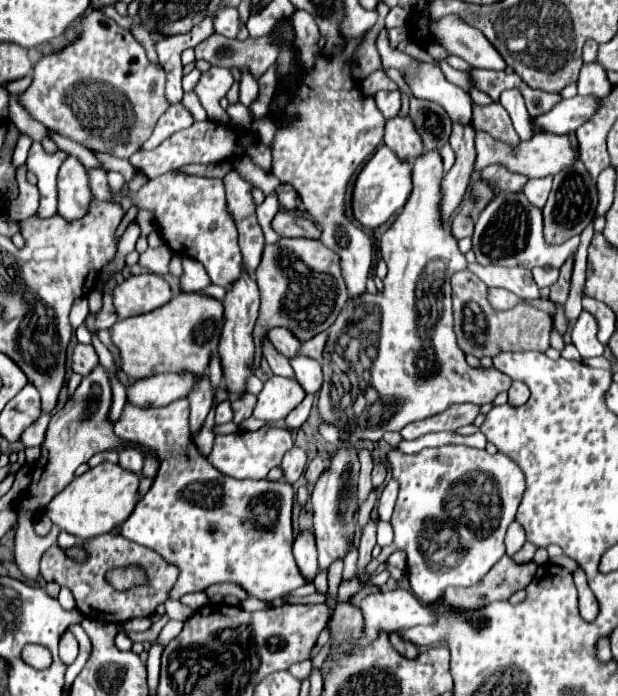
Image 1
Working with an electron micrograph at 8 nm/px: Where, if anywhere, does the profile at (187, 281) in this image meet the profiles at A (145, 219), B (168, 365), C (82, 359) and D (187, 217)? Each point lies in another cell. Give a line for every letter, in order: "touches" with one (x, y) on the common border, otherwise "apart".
A: apart
B: touches (188, 291)
C: apart
D: touches (202, 266)

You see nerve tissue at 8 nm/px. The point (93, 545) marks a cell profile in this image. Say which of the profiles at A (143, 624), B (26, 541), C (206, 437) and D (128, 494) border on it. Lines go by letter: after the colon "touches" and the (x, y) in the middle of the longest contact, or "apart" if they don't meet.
A: touches (135, 618)
B: touches (42, 557)
C: apart
D: touches (95, 536)

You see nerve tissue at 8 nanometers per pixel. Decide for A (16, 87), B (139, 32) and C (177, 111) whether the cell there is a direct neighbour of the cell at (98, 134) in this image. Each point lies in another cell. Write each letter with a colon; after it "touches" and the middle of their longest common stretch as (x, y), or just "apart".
A: touches (28, 87)
B: touches (143, 48)
C: touches (154, 127)

